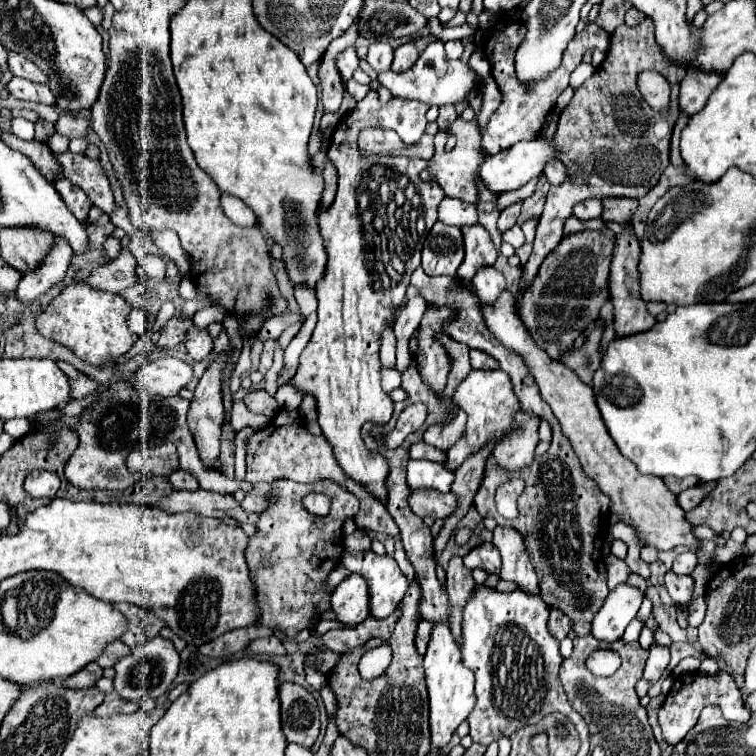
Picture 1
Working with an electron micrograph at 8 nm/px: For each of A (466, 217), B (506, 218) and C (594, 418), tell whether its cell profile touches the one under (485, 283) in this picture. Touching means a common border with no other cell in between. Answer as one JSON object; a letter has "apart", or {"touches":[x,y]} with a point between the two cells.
{"A":"apart","B":"apart","C":{"touches":[496,299]}}

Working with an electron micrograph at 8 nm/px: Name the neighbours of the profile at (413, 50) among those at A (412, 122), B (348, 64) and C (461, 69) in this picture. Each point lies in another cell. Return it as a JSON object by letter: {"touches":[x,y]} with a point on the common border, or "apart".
{"A":"apart","B":"apart","C":{"touches":[413,62]}}

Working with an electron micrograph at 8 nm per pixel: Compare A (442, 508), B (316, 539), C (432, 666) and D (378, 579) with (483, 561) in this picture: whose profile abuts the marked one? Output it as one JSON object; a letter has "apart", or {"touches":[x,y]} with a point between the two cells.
{"A":"apart","B":"apart","C":"apart","D":"apart"}

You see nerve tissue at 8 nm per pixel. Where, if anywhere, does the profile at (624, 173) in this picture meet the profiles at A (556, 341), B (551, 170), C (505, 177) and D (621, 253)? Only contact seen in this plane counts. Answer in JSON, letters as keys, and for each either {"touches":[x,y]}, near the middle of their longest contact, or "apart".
{"A":{"touches":[540,267]},"B":{"touches":[567,172]},"C":{"touches":[555,145]},"D":"apart"}

